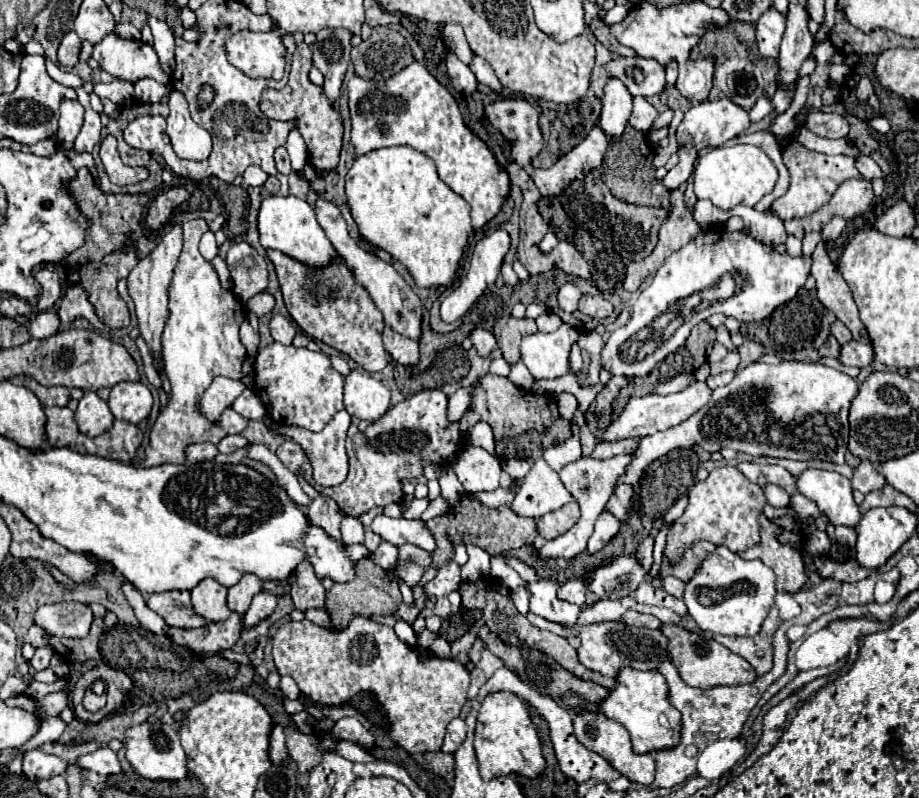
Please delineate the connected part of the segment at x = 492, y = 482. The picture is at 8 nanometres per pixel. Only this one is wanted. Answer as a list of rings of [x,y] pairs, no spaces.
[[[466,445],[452,463],[452,469],[466,493],[498,489],[498,479],[502,473],[500,461],[480,447]]]

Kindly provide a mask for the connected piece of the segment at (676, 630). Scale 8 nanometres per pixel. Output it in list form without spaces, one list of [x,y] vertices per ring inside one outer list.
[[[664,625],[662,627],[664,635],[670,639],[668,651],[672,655],[672,663],[676,665],[680,677],[690,685],[698,689],[710,689],[718,685],[744,685],[756,681],[756,671],[754,667],[742,659],[740,655],[732,653],[724,645],[716,643],[714,639],[706,639],[700,633],[692,633],[680,625]]]

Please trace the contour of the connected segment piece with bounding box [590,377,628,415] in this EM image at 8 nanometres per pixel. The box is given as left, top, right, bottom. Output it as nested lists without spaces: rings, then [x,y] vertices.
[[[612,377],[612,379],[606,383],[604,391],[602,391],[602,393],[594,399],[594,403],[590,405],[590,411],[596,413],[596,415],[610,415],[610,413],[612,413],[612,403],[614,403],[618,391],[620,391],[622,387],[626,387],[626,385],[628,385],[628,379],[626,379],[626,377]]]

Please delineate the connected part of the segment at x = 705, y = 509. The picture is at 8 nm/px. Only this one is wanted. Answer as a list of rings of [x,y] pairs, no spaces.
[[[724,465],[718,467],[714,471],[710,471],[708,479],[698,481],[690,493],[688,493],[688,507],[682,513],[682,517],[678,521],[672,523],[668,535],[666,535],[666,547],[664,547],[664,557],[668,559],[680,559],[680,551],[684,551],[684,547],[688,547],[688,543],[696,543],[696,541],[710,541],[714,545],[722,545],[728,547],[734,553],[742,553],[748,547],[754,547],[756,543],[760,543],[760,523],[758,517],[762,515],[762,507],[766,505],[766,497],[764,491],[748,481],[734,465]]]

